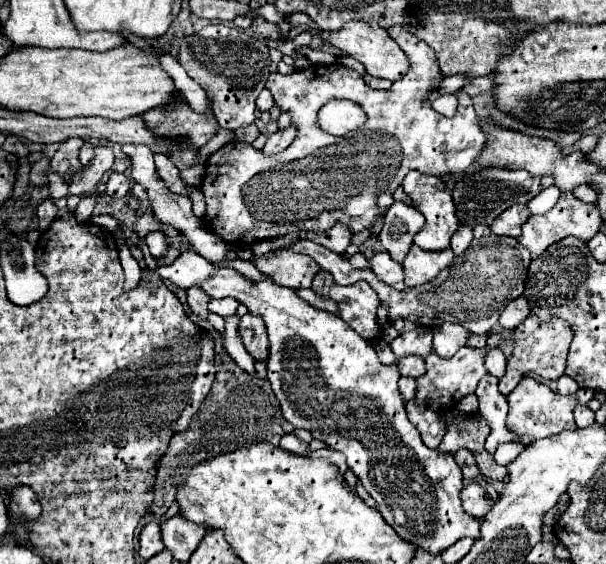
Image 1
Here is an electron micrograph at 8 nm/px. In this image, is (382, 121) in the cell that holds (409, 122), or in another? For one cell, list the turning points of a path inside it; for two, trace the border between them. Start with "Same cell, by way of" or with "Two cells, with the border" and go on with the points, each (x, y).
Same cell, by way of (396, 117)

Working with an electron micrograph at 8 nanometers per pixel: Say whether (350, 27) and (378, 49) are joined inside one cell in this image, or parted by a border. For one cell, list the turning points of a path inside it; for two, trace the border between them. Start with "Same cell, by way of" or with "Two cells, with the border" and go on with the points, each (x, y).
Same cell, by way of (373, 47)

